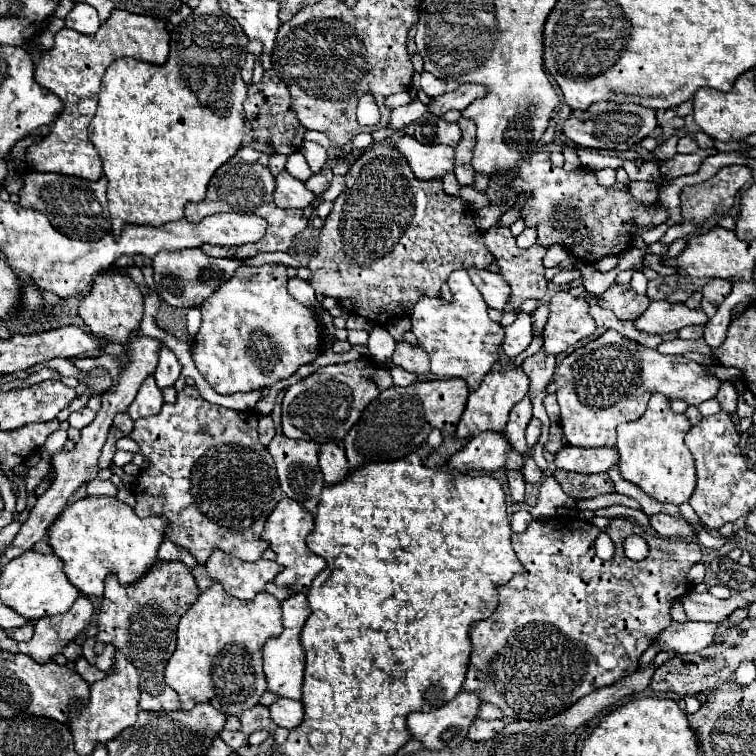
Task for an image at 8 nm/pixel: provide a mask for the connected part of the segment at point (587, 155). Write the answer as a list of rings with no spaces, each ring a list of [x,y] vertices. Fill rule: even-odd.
[[[577,149],[577,153],[581,155],[581,163],[583,163],[583,167],[595,169],[595,171],[599,171],[606,167],[617,169],[623,165],[623,161],[618,157],[601,155],[599,151],[593,151],[593,149]]]

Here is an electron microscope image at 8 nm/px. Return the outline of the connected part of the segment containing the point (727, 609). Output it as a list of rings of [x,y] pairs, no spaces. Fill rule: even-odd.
[[[689,591],[681,599],[681,603],[685,607],[689,621],[713,621],[713,623],[721,623],[733,611],[747,609],[751,605],[741,595],[733,595],[731,599],[723,601],[723,599],[717,599],[709,593],[695,593],[695,591]]]

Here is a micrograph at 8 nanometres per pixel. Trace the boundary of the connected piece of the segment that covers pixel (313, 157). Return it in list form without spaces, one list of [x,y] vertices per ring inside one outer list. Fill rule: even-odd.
[[[305,141],[305,143],[301,145],[301,153],[303,153],[303,157],[307,159],[307,163],[309,163],[309,167],[311,167],[313,173],[319,173],[319,171],[323,169],[323,165],[325,165],[325,161],[327,161],[327,153],[325,153],[325,149],[323,149],[319,143]]]

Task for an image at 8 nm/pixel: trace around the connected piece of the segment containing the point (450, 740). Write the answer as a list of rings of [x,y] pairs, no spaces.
[[[459,691],[453,701],[441,705],[439,709],[433,709],[429,713],[411,713],[407,717],[407,725],[413,739],[419,739],[425,745],[425,749],[431,749],[431,751],[453,749],[467,737],[467,731],[473,719],[479,715],[479,705],[481,705],[481,699],[475,693]]]

